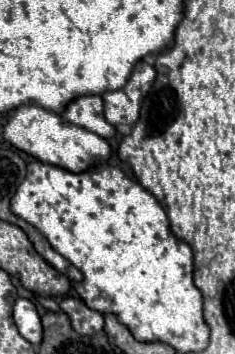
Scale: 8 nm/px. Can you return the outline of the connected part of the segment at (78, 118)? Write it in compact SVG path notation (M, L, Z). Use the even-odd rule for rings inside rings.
M80 96L68 106L62 118L68 118L68 122L86 128L102 138L110 138L116 132L116 128L104 118L104 104L100 96Z

